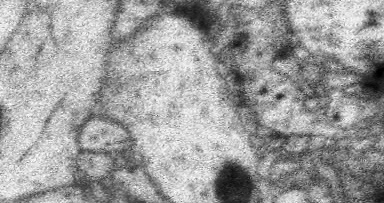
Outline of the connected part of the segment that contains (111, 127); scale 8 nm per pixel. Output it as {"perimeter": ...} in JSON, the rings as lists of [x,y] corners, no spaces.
{"perimeter":[[[99,111],[88,120],[84,120],[77,139],[82,151],[104,152],[111,155],[131,154],[130,146],[133,146],[130,134],[124,126],[120,126],[120,123],[115,120],[108,119]]]}

